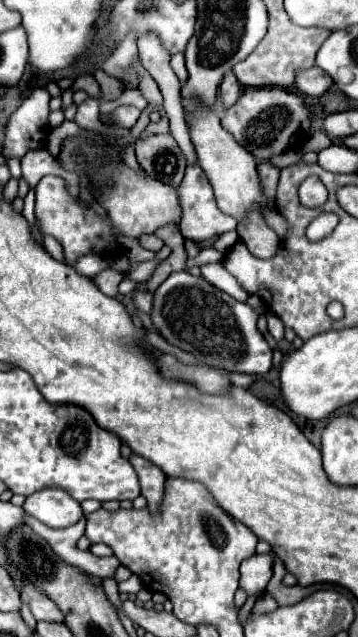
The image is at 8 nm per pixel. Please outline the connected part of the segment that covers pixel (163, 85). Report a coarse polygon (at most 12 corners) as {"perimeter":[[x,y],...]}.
{"perimeter":[[154,33],[138,37],[144,69],[154,77],[186,163],[196,163],[180,107],[180,83],[170,53]]}

